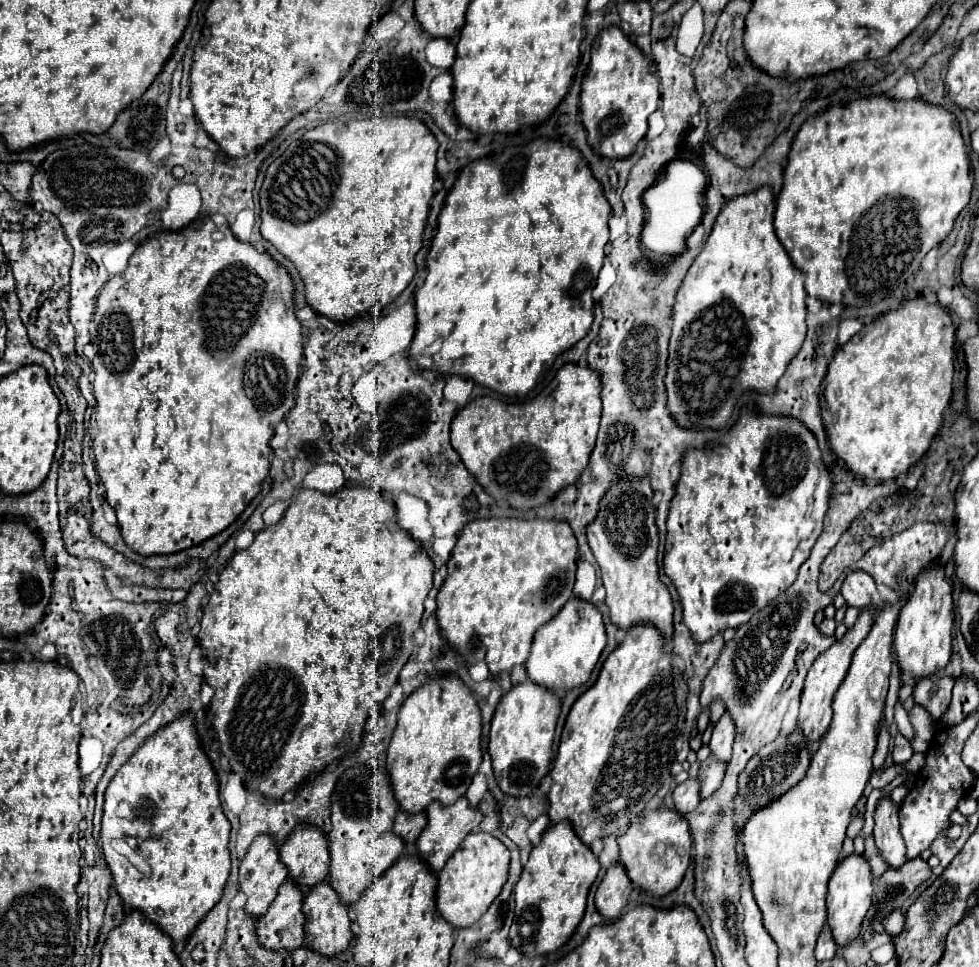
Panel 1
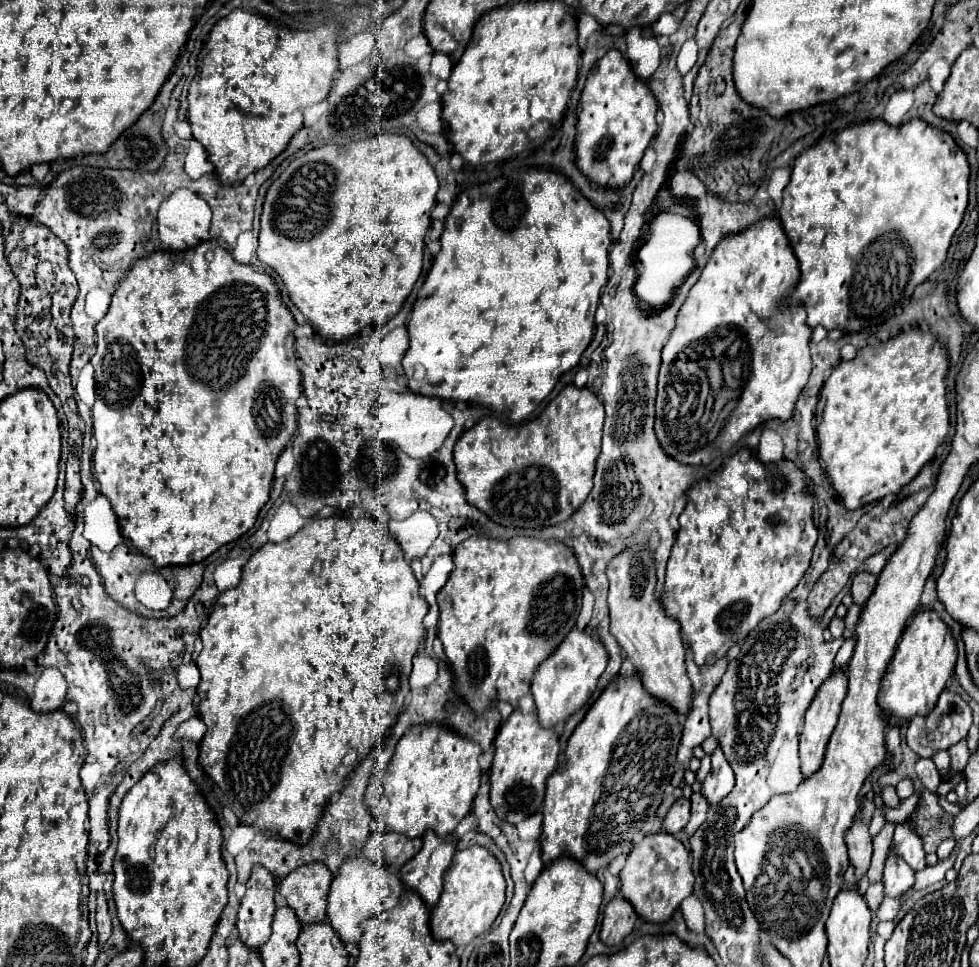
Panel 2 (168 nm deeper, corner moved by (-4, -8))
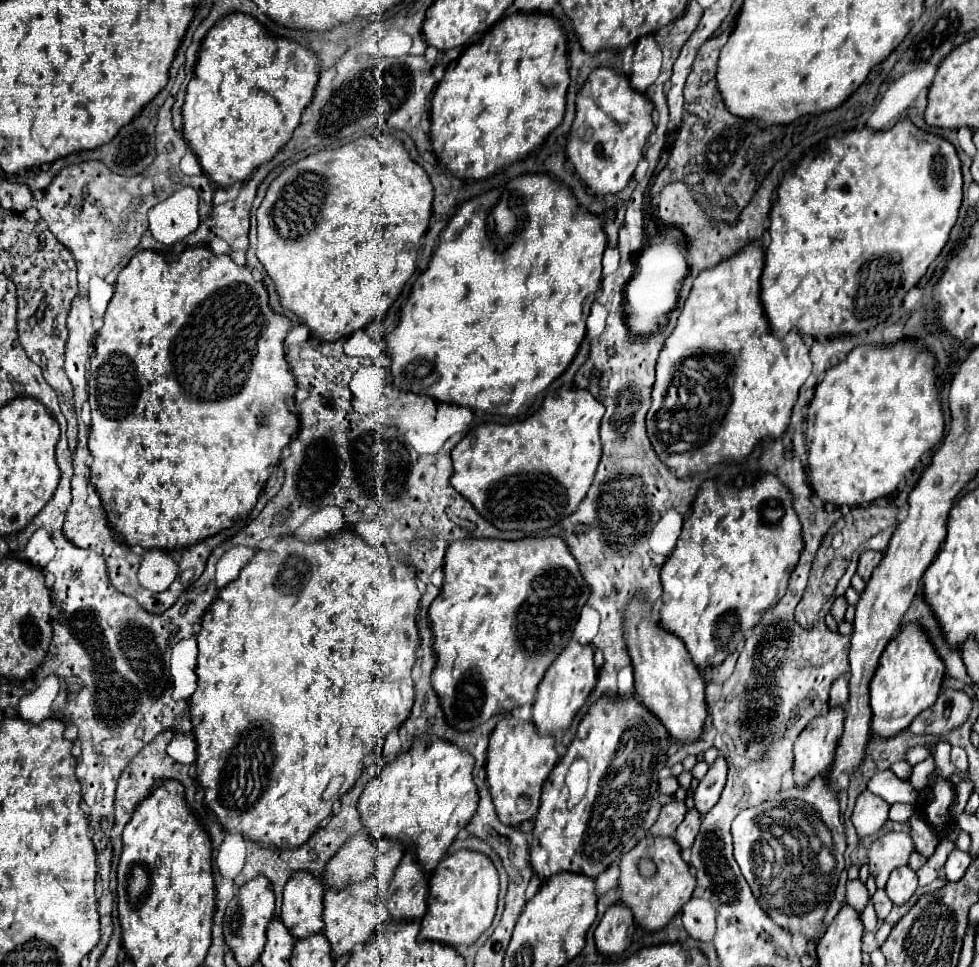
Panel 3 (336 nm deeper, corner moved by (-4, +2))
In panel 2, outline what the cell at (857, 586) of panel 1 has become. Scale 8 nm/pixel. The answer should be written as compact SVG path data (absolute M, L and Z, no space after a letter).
M858 573L852 581L852 597L854 597L854 603L864 607L868 597L872 595L876 587L876 577L870 575L870 573Z

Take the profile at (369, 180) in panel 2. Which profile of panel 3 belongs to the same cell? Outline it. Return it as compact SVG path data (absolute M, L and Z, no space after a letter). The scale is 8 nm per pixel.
M388 135L388 137L362 137L362 139L356 139L348 145L332 149L332 151L326 149L326 151L314 153L314 155L286 167L270 183L266 197L256 213L256 219L258 219L258 251L256 251L256 255L258 255L258 261L264 265L268 277L274 281L280 305L284 309L290 309L310 329L310 333L314 337L318 337L320 341L346 339L352 335L352 331L364 329L374 319L382 317L390 309L390 305L398 299L402 287L416 271L416 247L420 245L420 241L428 229L428 221L432 215L432 199L434 199L434 187L432 187L426 171L410 159L402 141L398 141L392 135Z

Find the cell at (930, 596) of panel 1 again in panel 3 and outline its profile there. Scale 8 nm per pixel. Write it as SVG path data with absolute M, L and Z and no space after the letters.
M908 625L900 631L884 649L878 669L870 683L870 707L872 707L872 733L882 739L890 739L908 729L916 715L934 705L944 679L944 663L928 641L928 635L918 625Z

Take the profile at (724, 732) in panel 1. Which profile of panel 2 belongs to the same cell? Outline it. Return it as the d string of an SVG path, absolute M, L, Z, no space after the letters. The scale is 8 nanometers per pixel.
M716 747L712 753L712 769L708 777L702 781L702 795L708 799L710 805L720 803L734 787L734 771L726 761L722 747Z

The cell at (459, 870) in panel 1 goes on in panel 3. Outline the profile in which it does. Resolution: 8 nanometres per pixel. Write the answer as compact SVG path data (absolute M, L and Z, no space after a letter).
M460 849L446 859L440 861L436 873L430 877L428 883L428 911L420 921L420 941L440 941L444 945L450 945L454 949L458 947L470 947L476 943L476 939L492 925L494 913L496 913L496 901L498 901L498 871L494 869L492 861L476 851Z

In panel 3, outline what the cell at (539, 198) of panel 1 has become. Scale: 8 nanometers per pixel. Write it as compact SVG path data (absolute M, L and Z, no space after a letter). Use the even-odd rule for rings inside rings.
M522 175L516 177L514 181L510 181L500 193L498 197L494 195L494 191L474 197L470 201L466 201L464 205L458 207L456 215L450 219L450 223L446 225L446 229L440 233L440 241L438 247L430 259L428 269L416 279L412 293L406 301L406 305L400 311L400 323L396 325L396 329L386 336L386 347L390 351L390 377L392 383L396 385L398 391L404 393L414 393L414 395L428 395L434 401L442 401L442 403L454 403L460 407L470 407L470 409L482 409L486 413L492 415L506 415L508 418L514 418L524 415L530 407L530 403L534 401L534 397L544 391L558 375L564 373L564 369L572 363L584 335L586 335L586 319L590 315L590 307L594 303L596 291L598 291L598 281L602 275L602 253L606 249L606 235L602 231L600 219L582 211L572 195L572 191L568 187L564 187L562 183L550 179L548 175ZM494 205L506 205L512 215L508 213L508 217L512 219L512 227L506 229L506 235L498 235L498 227L496 227L496 215L492 215Z

